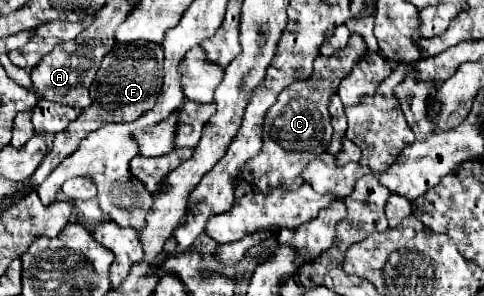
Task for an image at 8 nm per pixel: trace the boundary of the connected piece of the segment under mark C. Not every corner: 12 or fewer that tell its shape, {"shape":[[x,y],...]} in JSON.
{"shape":[[360,34],[280,92],[244,180],[298,190],[332,140],[330,98],[368,54]]}

